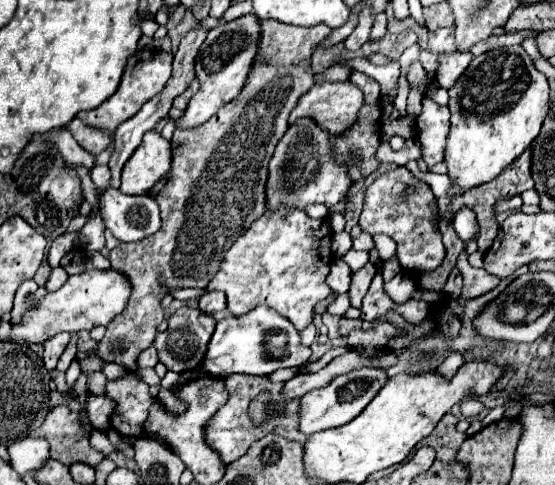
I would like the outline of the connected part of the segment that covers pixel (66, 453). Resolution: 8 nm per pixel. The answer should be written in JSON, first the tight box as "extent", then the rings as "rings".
{"extent":[30,404,104,466],"rings":[[[60,404],[48,412],[44,424],[30,432],[32,438],[46,438],[50,442],[50,456],[66,466],[86,462],[96,466],[104,454],[88,444],[90,434],[80,426],[80,412],[72,412],[68,404]]]}

